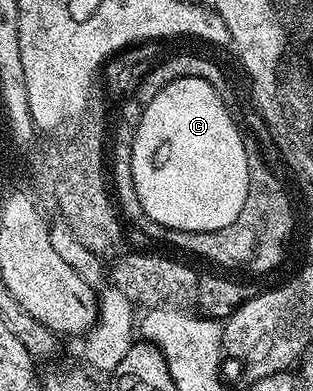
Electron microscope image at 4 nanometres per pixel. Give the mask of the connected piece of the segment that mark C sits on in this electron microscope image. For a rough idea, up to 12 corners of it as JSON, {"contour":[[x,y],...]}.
{"contour":[[169,82],[134,125],[153,222],[212,232],[241,214],[251,160],[224,97]]}

